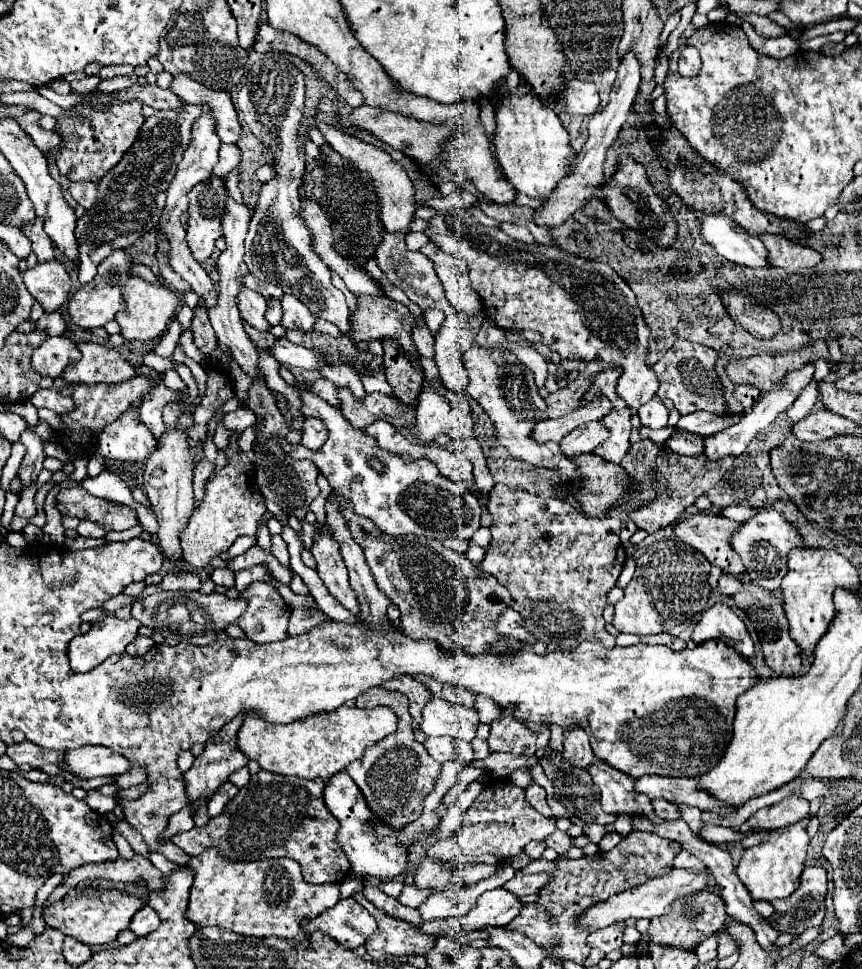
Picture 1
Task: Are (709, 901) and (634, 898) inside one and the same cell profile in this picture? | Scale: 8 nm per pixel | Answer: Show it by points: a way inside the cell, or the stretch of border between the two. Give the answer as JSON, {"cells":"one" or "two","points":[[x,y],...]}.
{"cells":"two","points":[[651,920],[654,917],[668,914],[676,899],[688,897],[688,895],[711,888]]}

